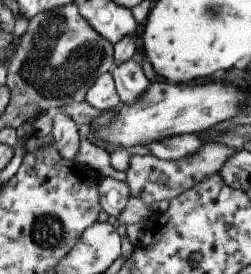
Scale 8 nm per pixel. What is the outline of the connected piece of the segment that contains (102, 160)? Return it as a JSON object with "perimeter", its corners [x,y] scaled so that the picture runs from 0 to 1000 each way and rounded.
{"perimeter":[[[315,456],[307,467],[311,511],[319,515],[319,540],[303,555],[295,588],[323,602],[343,602],[390,624],[406,642],[434,642],[454,657],[494,661],[498,624],[454,620],[438,595],[434,573],[418,547],[359,526],[347,511],[347,493],[359,482],[359,456]]]}

